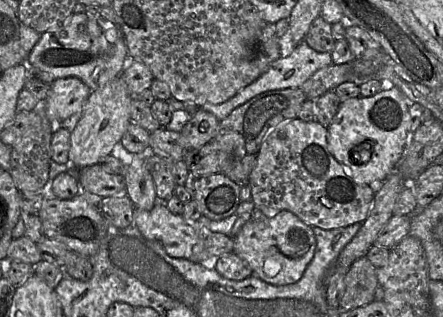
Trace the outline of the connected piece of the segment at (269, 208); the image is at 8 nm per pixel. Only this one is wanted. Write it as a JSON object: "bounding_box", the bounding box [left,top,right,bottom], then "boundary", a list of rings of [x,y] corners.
{"bounding_box":[249,118,377,230],"boundary":[[[298,118],[284,121],[265,137],[249,175],[251,200],[267,216],[285,210],[310,227],[326,230],[363,223],[372,207],[377,187],[359,184],[330,153],[327,127]]]}

